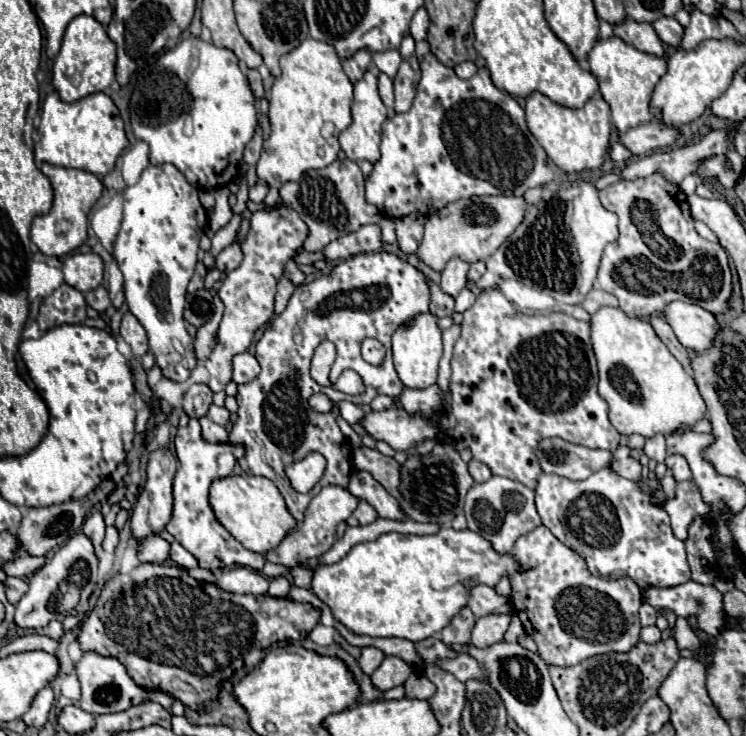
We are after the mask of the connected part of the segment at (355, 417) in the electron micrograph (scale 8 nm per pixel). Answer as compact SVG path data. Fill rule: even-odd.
M340 402L340 414L350 424L360 424L364 420L364 412L356 404L352 404L352 402Z

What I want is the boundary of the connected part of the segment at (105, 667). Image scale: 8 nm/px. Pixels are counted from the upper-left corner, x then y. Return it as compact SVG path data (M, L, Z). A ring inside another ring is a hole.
M86 652L84 658L76 664L76 672L78 672L78 680L82 684L82 698L80 698L80 708L90 712L90 714L110 714L110 712L122 712L128 710L130 706L136 706L140 702L146 700L156 700L158 704L162 704L168 712L174 704L174 698L170 694L164 692L148 692L144 688L140 688L126 672L124 664L118 658L112 656L102 656L96 652Z

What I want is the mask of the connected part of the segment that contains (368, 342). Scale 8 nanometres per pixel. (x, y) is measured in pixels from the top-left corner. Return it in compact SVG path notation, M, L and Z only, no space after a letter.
M365 338L361 342L361 355L368 364L378 366L384 360L384 346L374 338Z

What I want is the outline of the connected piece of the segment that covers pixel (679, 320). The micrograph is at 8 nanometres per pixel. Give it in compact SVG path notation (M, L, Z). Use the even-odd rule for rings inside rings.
M672 302L668 304L664 318L676 332L678 340L692 352L706 352L714 346L714 338L720 334L716 318L694 304Z

